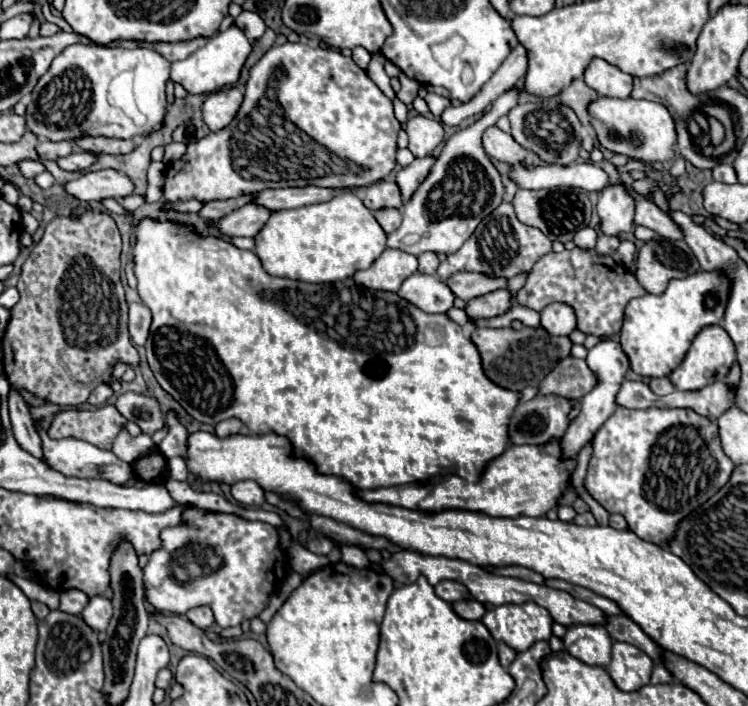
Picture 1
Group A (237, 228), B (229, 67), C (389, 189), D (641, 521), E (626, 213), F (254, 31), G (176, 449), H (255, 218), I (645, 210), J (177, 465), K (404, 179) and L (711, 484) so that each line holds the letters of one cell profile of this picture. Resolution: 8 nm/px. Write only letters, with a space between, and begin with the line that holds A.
A H
B
C
D L
E
F
G
I
J
K

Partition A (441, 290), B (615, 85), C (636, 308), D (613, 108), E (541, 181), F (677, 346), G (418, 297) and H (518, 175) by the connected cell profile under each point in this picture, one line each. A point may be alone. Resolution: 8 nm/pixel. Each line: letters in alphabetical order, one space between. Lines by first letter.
A G
B
C F
D
E H

